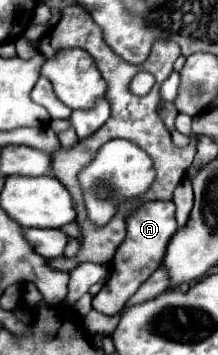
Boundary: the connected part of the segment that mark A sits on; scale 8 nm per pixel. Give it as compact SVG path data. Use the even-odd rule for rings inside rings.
M150 201L138 207L128 217L128 235L122 241L122 245L116 249L116 255L112 259L112 279L106 283L106 287L94 295L92 307L104 315L118 315L126 301L138 291L138 287L162 265L162 259L166 255L168 241L176 233L178 225L174 219L174 203L172 201Z

